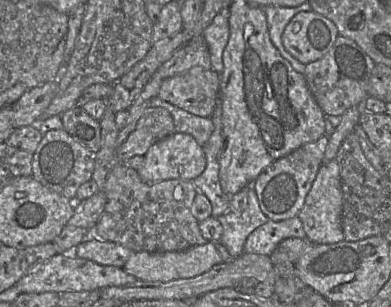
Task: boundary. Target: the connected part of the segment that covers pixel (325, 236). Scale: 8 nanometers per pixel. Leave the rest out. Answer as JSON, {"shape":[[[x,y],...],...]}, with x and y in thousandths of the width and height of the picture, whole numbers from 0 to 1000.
{"shape":[[[862,521],[824,531],[811,573],[788,625],[777,668],[760,700],[783,759],[783,775],[801,795],[849,795],[880,785],[872,733],[877,632],[870,586],[870,544]]]}

